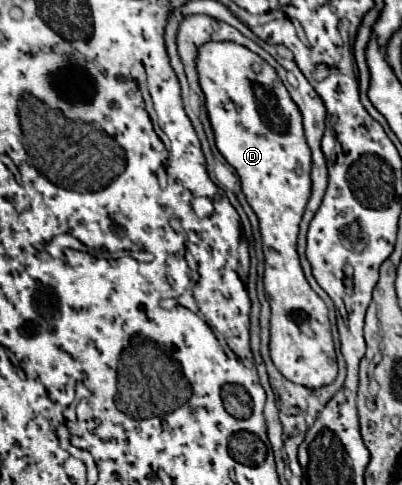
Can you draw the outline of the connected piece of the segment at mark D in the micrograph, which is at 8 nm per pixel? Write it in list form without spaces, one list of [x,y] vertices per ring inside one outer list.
[[[210,42],[198,48],[198,82],[206,98],[206,112],[214,130],[216,148],[226,162],[238,172],[242,192],[258,216],[262,250],[264,250],[264,290],[270,302],[270,356],[274,366],[294,384],[306,388],[320,388],[330,384],[336,374],[336,354],[330,334],[328,308],[322,298],[310,288],[304,278],[298,254],[298,224],[302,220],[306,202],[310,198],[310,148],[304,138],[302,114],[292,102],[286,86],[280,82],[276,70],[258,54],[234,42]]]

